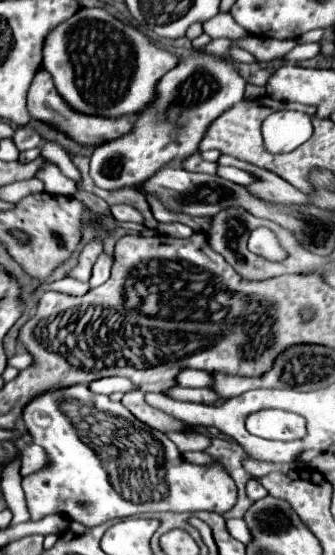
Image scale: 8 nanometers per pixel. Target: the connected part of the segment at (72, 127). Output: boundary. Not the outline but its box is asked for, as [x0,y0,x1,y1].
[28,70,134,146]

